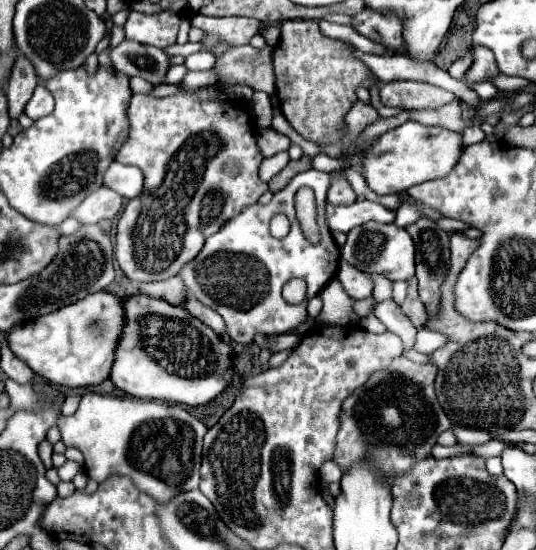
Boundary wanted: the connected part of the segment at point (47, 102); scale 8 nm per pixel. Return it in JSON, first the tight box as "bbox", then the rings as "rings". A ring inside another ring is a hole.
{"bbox":[25,84,53,120],"rings":[[[39,84],[39,86],[35,88],[31,100],[29,100],[27,106],[25,106],[25,114],[27,114],[29,118],[37,120],[37,118],[47,116],[47,114],[51,114],[51,112],[53,112],[53,96],[51,96],[51,92],[49,92],[43,84]]]}

